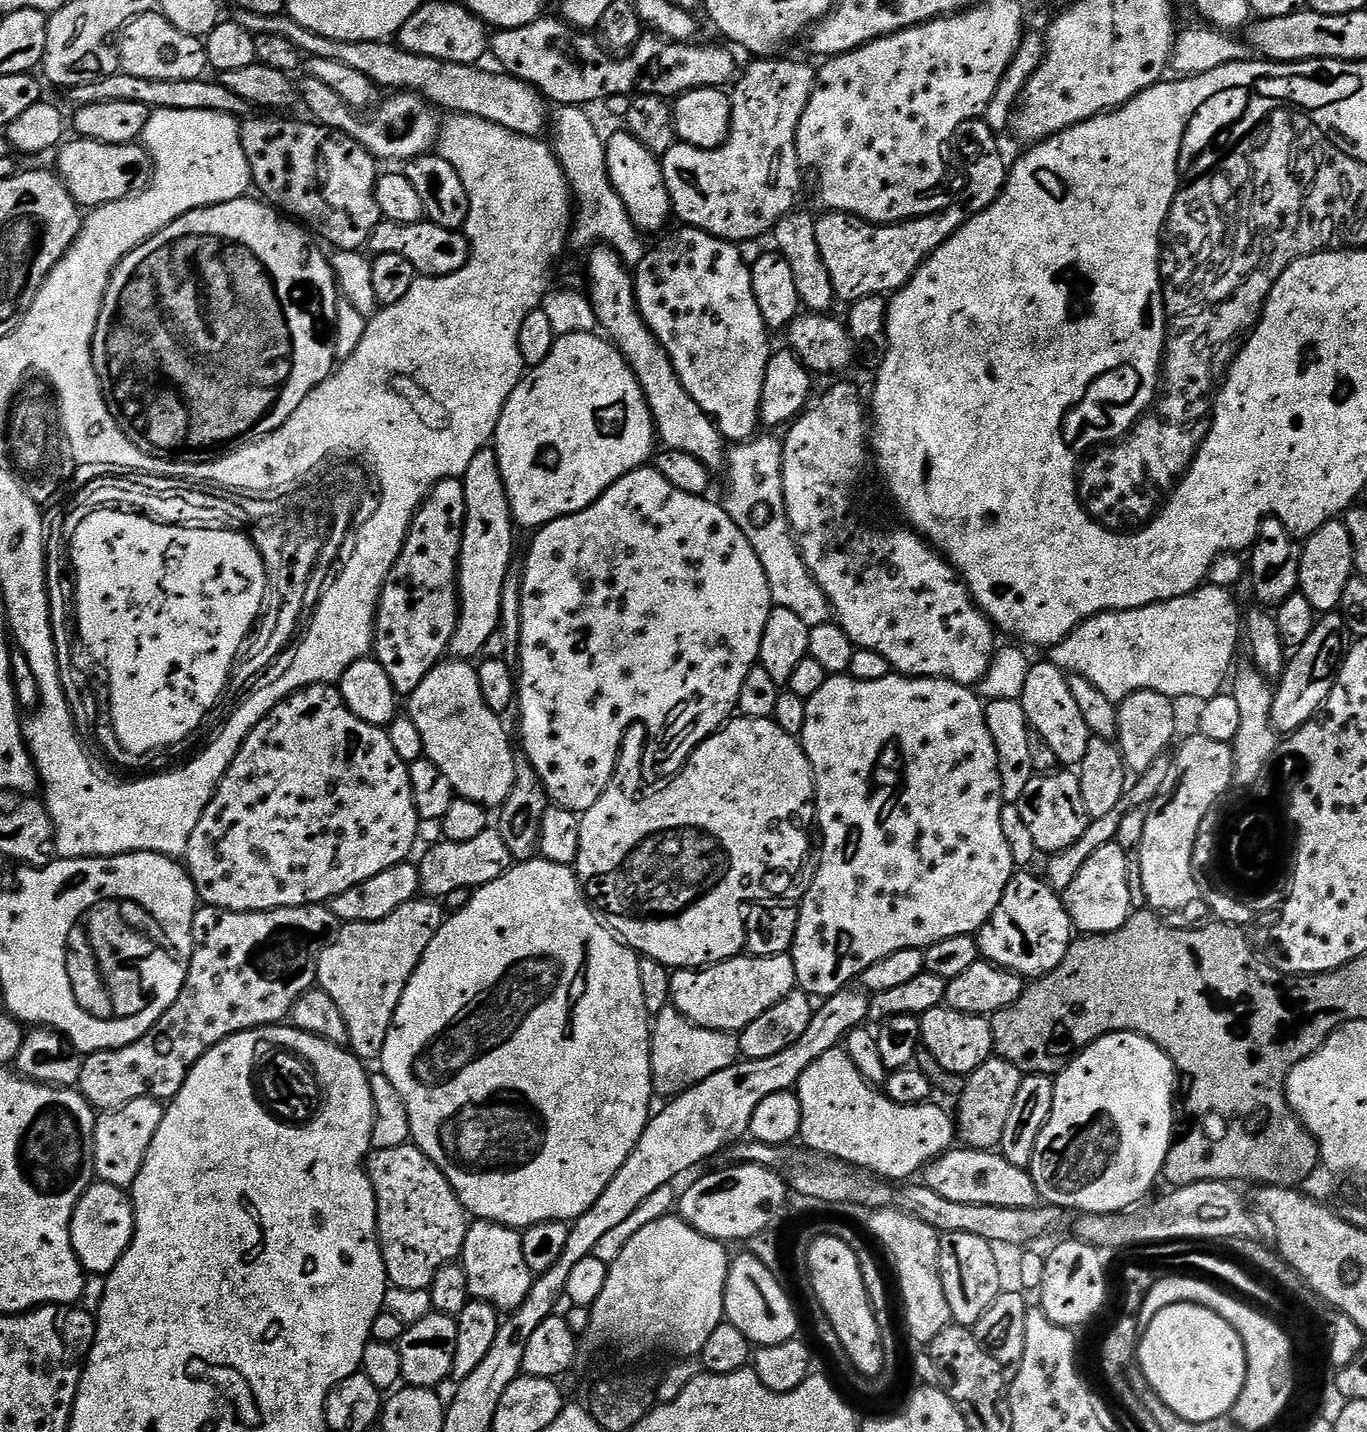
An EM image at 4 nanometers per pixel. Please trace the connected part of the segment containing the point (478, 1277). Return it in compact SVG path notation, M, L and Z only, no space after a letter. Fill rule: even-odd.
M489 1220L469 1223L462 1263L466 1270L469 1297L490 1302L501 1313L513 1312L522 1306L526 1294L530 1294L534 1274L530 1266L526 1266L526 1258L522 1254L522 1235L517 1229Z

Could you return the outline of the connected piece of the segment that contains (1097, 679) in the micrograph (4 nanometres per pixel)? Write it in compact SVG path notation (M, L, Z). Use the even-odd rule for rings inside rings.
M1201 586L1185 596L1175 596L1162 604L1151 604L1125 612L1100 612L1094 618L1083 620L1062 643L1052 645L1051 663L1066 674L1082 674L1086 682L1094 682L1106 698L1125 700L1130 694L1154 690L1163 696L1189 696L1203 702L1221 695L1220 688L1233 671L1236 647L1242 644L1242 612L1233 593L1227 588Z

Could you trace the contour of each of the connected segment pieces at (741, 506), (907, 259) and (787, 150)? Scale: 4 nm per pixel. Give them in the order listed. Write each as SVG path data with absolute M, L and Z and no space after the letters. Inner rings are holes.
M757 435L751 440L741 440L733 443L726 452L726 477L728 476L728 497L722 500L722 507L728 511L730 518L746 534L746 542L754 546L754 554L758 554L758 562L762 562L762 570L766 570L766 582L770 586L770 594L775 607L782 610L791 610L798 614L802 622L806 622L808 628L822 626L829 623L833 615L832 606L829 604L826 594L818 586L818 582L808 573L804 559L800 556L800 550L796 546L792 534L792 527L788 525L786 514L786 502L782 490L782 470L784 469L784 445L775 435Z
M987 119L967 120L956 132L955 147L960 147L964 160L968 163L968 189L964 192L964 204L949 203L943 212L935 212L929 216L919 216L913 220L904 220L901 224L869 224L867 220L859 220L848 212L825 211L816 222L818 230L818 250L822 250L822 262L826 262L826 270L830 270L830 282L836 291L837 301L851 302L861 300L867 296L884 296L895 294L912 281L914 275L924 261L932 255L938 246L946 243L951 236L967 222L969 216L977 216L997 200L1004 191L1004 184L1008 180L1009 165L1004 165L1004 156L1000 153L997 133L988 125Z
M784 58L753 59L753 64L739 73L739 83L744 85L731 89L732 125L722 146L699 148L677 142L662 158L664 185L670 194L675 219L680 219L681 225L709 232L723 240L741 242L756 240L767 232L769 235L783 216L797 211L802 165L796 149L796 135L810 94L816 89L817 69L800 60L780 59Z

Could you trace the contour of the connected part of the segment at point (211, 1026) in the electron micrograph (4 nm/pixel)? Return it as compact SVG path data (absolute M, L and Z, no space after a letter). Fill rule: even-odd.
M303 904L297 908L275 908L269 912L235 912L225 908L197 907L192 923L192 961L180 997L130 1046L105 1052L89 1052L83 1057L78 1091L93 1109L100 1112L118 1110L126 1102L143 1096L167 1102L182 1090L190 1070L218 1042L251 1028L280 1026L292 1015L294 1002L316 984L320 951L336 935L338 921L331 907Z

